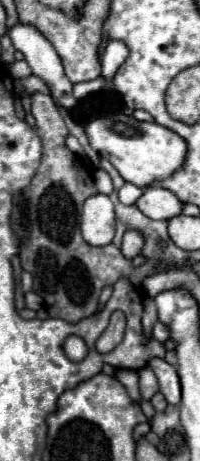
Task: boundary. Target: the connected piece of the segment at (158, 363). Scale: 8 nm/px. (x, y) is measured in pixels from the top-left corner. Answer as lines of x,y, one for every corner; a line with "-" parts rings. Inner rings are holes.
151,358
147,364
155,372
159,380
159,390
165,396
165,400
177,406
181,402
181,384
179,384
177,370
171,364
167,364
163,358

